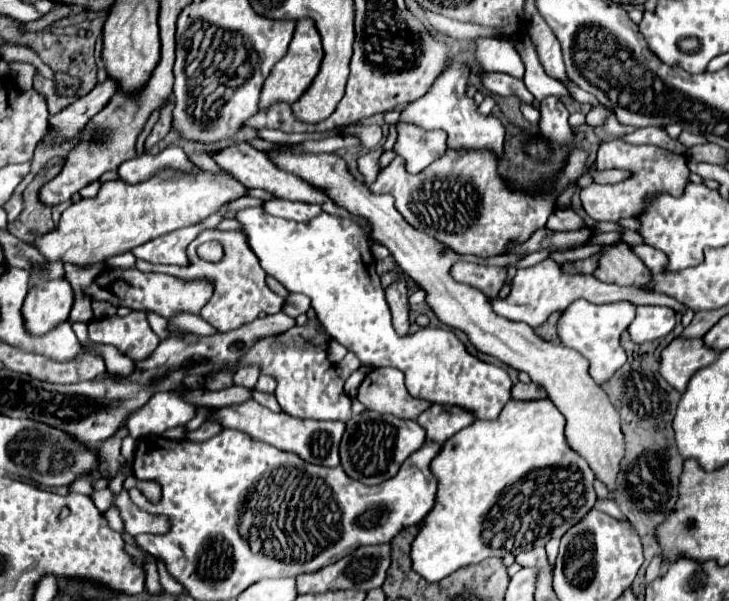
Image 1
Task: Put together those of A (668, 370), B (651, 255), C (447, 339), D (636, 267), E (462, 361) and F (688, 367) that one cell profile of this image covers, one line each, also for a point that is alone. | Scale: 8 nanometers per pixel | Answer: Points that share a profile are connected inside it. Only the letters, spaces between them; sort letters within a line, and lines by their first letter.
A F
B
C E
D

